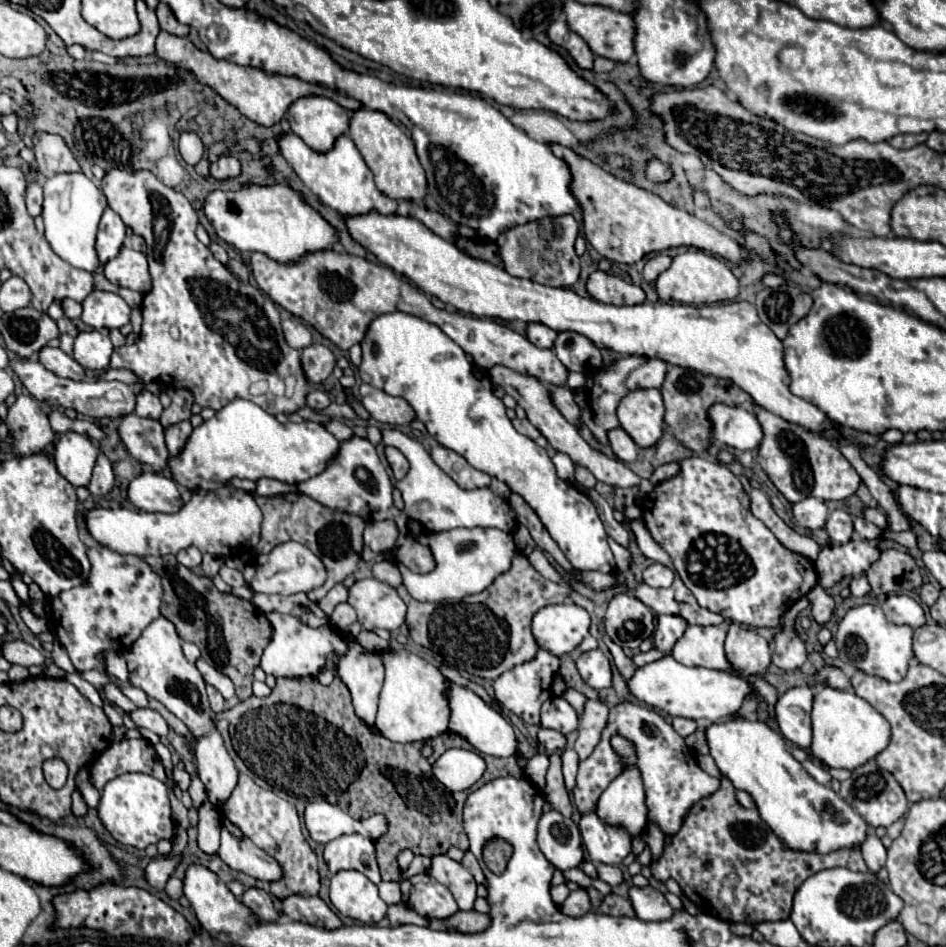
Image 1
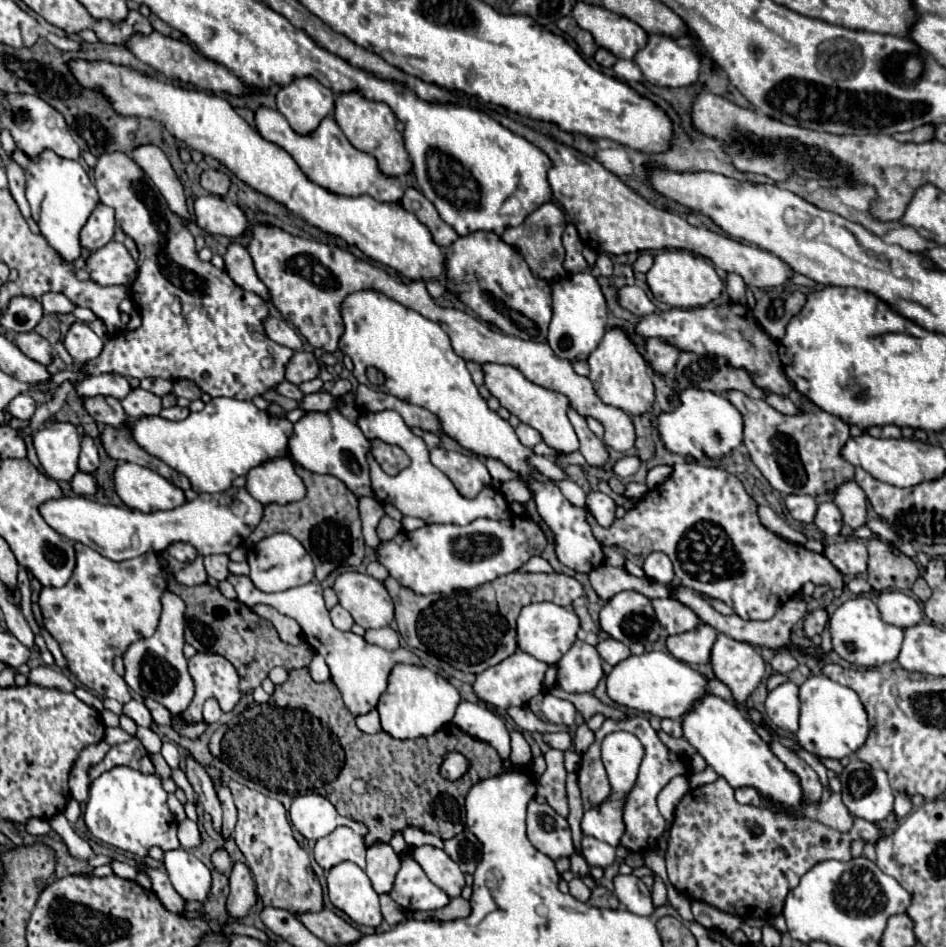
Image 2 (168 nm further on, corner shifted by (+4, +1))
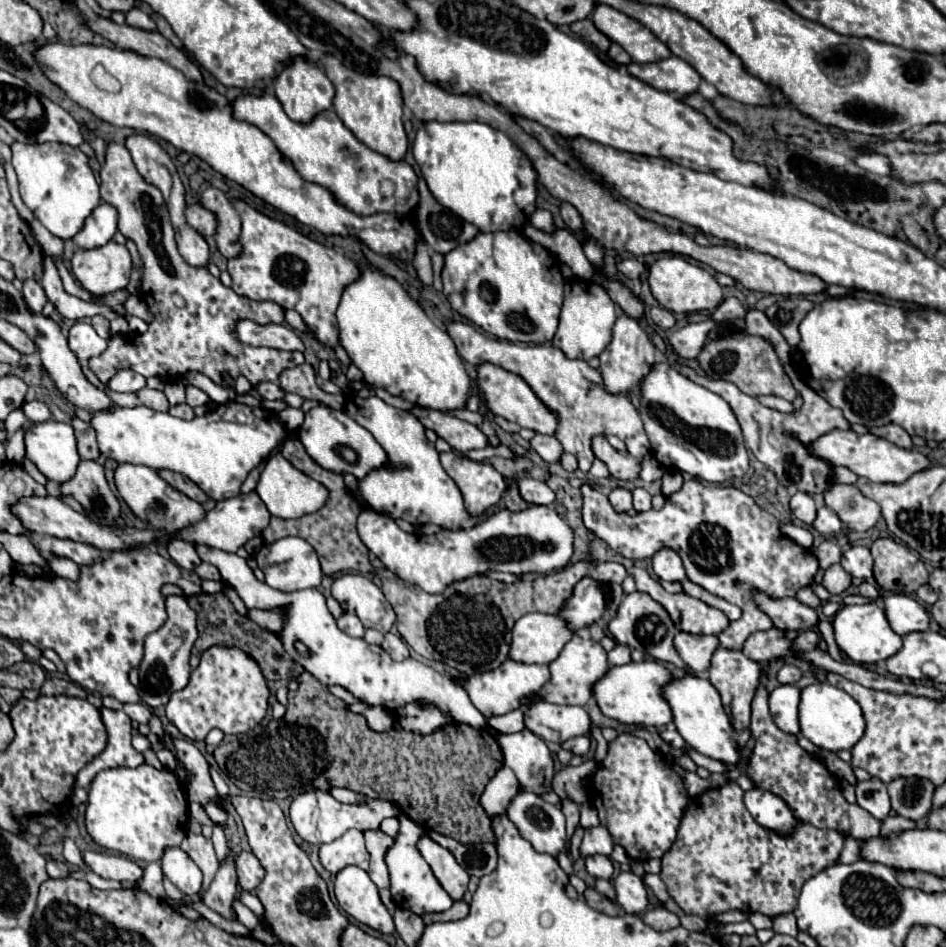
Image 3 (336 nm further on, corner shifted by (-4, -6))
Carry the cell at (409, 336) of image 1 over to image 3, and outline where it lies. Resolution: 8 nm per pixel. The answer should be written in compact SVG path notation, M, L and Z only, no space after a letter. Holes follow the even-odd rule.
M365 257L357 259L359 277L343 291L337 325L339 343L363 371L365 381L429 409L463 409L471 383L451 337L441 331L419 303L391 275L373 269Z

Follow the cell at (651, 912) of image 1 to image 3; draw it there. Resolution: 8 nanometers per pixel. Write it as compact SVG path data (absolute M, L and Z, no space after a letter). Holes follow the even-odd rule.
M619 873L613 881L617 891L617 903L627 913L641 913L647 907L647 891L643 881L635 873Z

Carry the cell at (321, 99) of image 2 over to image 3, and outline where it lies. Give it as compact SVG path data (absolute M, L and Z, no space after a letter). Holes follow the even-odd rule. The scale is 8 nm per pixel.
M293 57L283 67L283 71L273 79L273 91L275 91L275 97L279 99L279 103L283 105L285 113L293 121L299 121L299 123L307 123L309 119L313 119L313 115L317 115L317 111L329 109L333 103L333 97L335 97L333 83L325 75L325 71L305 57Z

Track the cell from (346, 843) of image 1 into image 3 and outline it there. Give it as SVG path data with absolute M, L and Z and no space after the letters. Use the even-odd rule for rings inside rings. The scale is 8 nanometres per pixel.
M349 829L339 839L321 845L319 859L321 859L321 865L331 873L339 873L347 865L357 865L367 871L369 853L365 849L363 833L357 829Z

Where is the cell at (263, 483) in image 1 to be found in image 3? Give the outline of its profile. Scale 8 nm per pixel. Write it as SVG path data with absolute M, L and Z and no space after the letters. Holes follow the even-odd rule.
M281 453L269 459L269 463L265 465L265 469L261 473L261 479L259 479L255 491L259 493L259 497L267 505L269 513L275 517L283 517L283 519L297 519L297 517L309 515L313 511L321 509L325 505L325 501L329 499L329 491L325 485L307 477L299 469L295 469Z

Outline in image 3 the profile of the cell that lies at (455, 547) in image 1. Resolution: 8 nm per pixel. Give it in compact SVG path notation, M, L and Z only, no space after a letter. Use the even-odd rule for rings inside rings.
M529 505L517 513L501 507L489 519L471 529L443 529L435 535L409 535L399 529L391 517L373 509L361 509L357 533L387 569L427 593L441 593L449 583L485 571L505 571L513 575L551 573L567 567L573 555L573 531L551 505Z

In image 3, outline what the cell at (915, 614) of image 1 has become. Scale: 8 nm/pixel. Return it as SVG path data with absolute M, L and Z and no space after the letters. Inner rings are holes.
M889 595L885 597L885 615L891 629L897 635L907 635L913 631L927 631L929 629L929 615L923 605L909 595Z

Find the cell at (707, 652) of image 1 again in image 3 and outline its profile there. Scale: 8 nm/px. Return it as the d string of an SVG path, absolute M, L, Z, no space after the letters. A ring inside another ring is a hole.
M691 633L675 635L677 653L687 663L687 667L691 667L697 675L707 673L711 655L717 647L719 647L719 639L715 635L691 635Z

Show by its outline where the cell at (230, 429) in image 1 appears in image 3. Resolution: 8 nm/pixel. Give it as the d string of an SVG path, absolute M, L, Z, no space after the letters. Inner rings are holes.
M239 403L219 405L215 411L209 411L203 417L193 417L191 421L143 405L111 405L91 415L91 427L97 433L101 455L115 459L117 463L177 471L197 483L215 501L237 497L247 473L287 437L287 429L277 415Z

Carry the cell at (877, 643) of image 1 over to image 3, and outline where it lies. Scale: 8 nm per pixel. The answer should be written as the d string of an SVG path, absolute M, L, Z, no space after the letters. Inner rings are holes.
M877 603L841 607L833 617L833 629L839 649L855 663L885 661L889 655L895 655L901 649L901 637L889 627L885 611Z

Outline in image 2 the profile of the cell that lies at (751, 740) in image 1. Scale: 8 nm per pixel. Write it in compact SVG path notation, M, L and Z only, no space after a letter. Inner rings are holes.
M707 694L705 700L699 700L693 708L693 712L687 712L683 718L683 736L689 740L691 746L695 746L695 750L705 758L705 762L721 776L729 782L731 788L755 788L763 800L767 800L771 806L777 806L779 812L797 818L801 816L797 812L797 808L803 804L803 786L799 782L799 776L795 772L791 772L769 748L769 744L757 734L755 726L745 718L745 714L741 710L737 710L733 704Z

